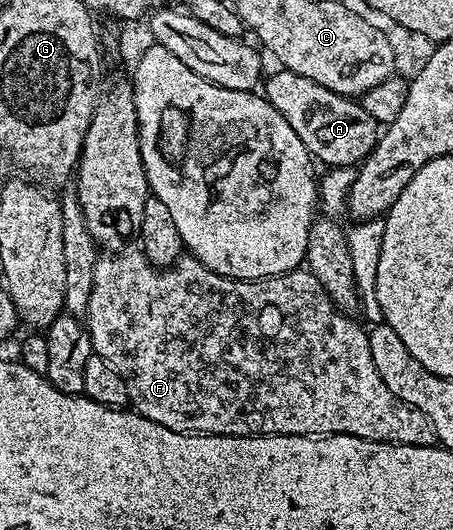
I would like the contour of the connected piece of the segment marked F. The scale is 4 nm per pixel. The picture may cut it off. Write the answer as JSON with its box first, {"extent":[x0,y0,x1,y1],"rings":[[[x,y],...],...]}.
{"extent":[85,250,436,447],"rings":[[[131,250],[100,254],[93,269],[93,293],[89,293],[85,326],[91,334],[92,352],[100,355],[120,375],[127,390],[127,402],[136,415],[157,425],[165,425],[165,429],[196,435],[352,435],[378,443],[410,447],[436,446],[435,430],[429,417],[389,393],[389,385],[381,381],[381,373],[377,373],[377,365],[373,365],[373,353],[369,353],[367,331],[359,328],[350,314],[343,314],[335,307],[321,282],[308,269],[296,269],[271,279],[248,281],[213,273],[213,269],[201,265],[201,261],[194,259],[190,253],[182,254],[174,266],[155,267],[141,250]]]}

